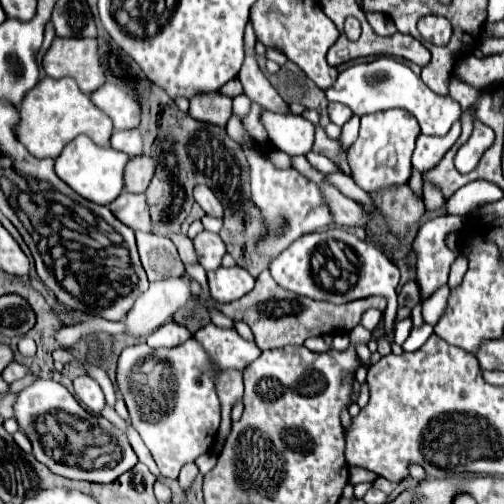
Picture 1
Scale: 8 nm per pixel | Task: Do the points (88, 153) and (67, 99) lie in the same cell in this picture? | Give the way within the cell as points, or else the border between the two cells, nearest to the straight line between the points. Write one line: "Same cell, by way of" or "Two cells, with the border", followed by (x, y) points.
Two cells, with the border (54, 159), (57, 159), (57, 156), (59, 156), (63, 148), (71, 140), (80, 135), (88, 136), (92, 143), (97, 144), (97, 146), (110, 147)

